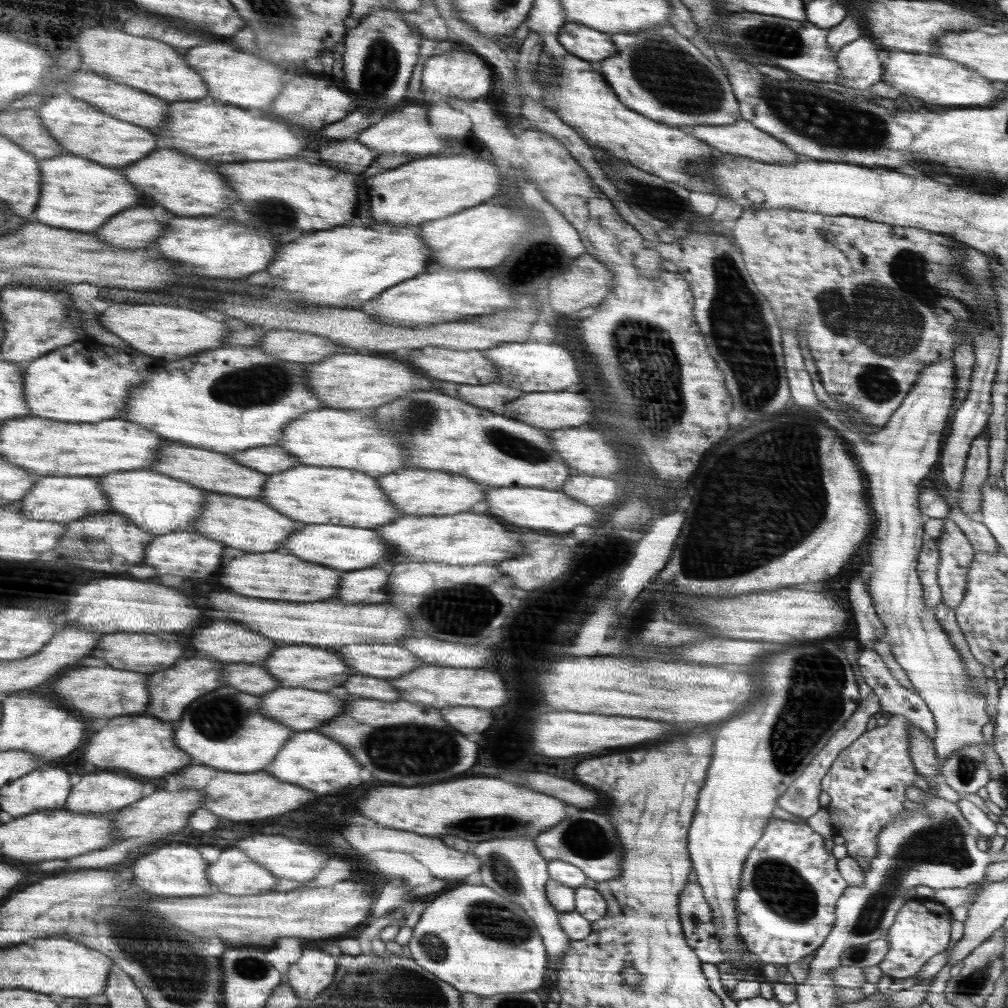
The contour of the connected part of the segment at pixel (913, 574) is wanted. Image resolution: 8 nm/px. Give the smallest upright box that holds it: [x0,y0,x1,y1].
[849,358,988,764]

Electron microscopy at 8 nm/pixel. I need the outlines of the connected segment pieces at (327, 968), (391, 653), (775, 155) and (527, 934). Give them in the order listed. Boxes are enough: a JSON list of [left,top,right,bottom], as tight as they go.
[[286,948,336,1002],[338,644,424,678],[684,119,796,164],[407,884,547,996]]

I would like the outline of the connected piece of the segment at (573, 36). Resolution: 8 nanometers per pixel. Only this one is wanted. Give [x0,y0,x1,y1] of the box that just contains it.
[560,24,616,62]

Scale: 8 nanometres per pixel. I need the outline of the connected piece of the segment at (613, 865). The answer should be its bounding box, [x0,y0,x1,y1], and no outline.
[533,810,624,883]

